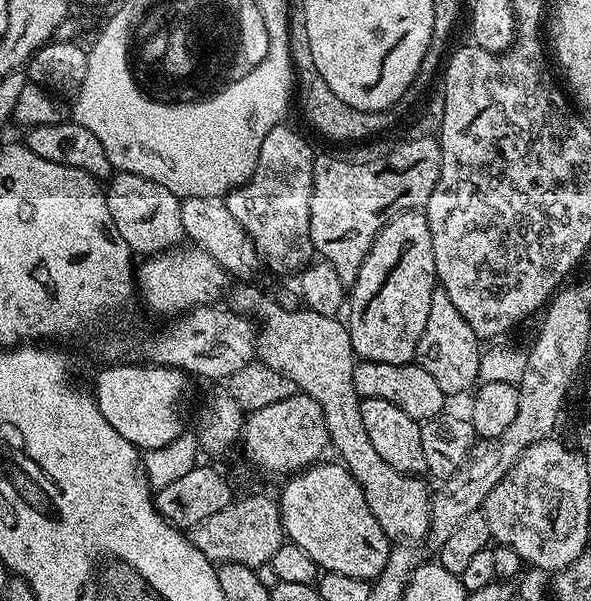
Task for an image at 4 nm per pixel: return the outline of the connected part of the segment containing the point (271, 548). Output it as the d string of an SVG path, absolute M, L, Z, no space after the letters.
M253 493L250 497L238 496L223 511L207 515L191 530L191 540L207 559L214 563L239 563L255 570L268 565L275 551L286 544L285 528L281 522L281 507L276 500Z

